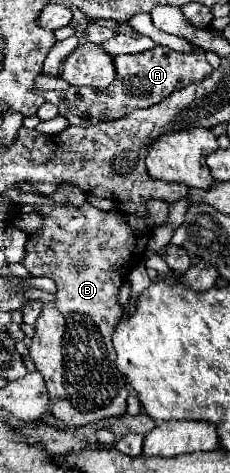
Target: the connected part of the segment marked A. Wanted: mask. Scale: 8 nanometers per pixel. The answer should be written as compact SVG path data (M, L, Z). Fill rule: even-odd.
M157 45L151 51L121 55L115 59L117 77L113 85L107 89L91 89L91 87L69 87L65 91L37 91L47 103L59 107L59 113L69 119L69 125L97 125L97 121L113 121L117 117L129 115L133 109L145 109L149 105L159 103L169 97L175 89L201 81L201 77L209 75L213 67L205 59L205 49L197 47L193 53L173 51L169 47Z

